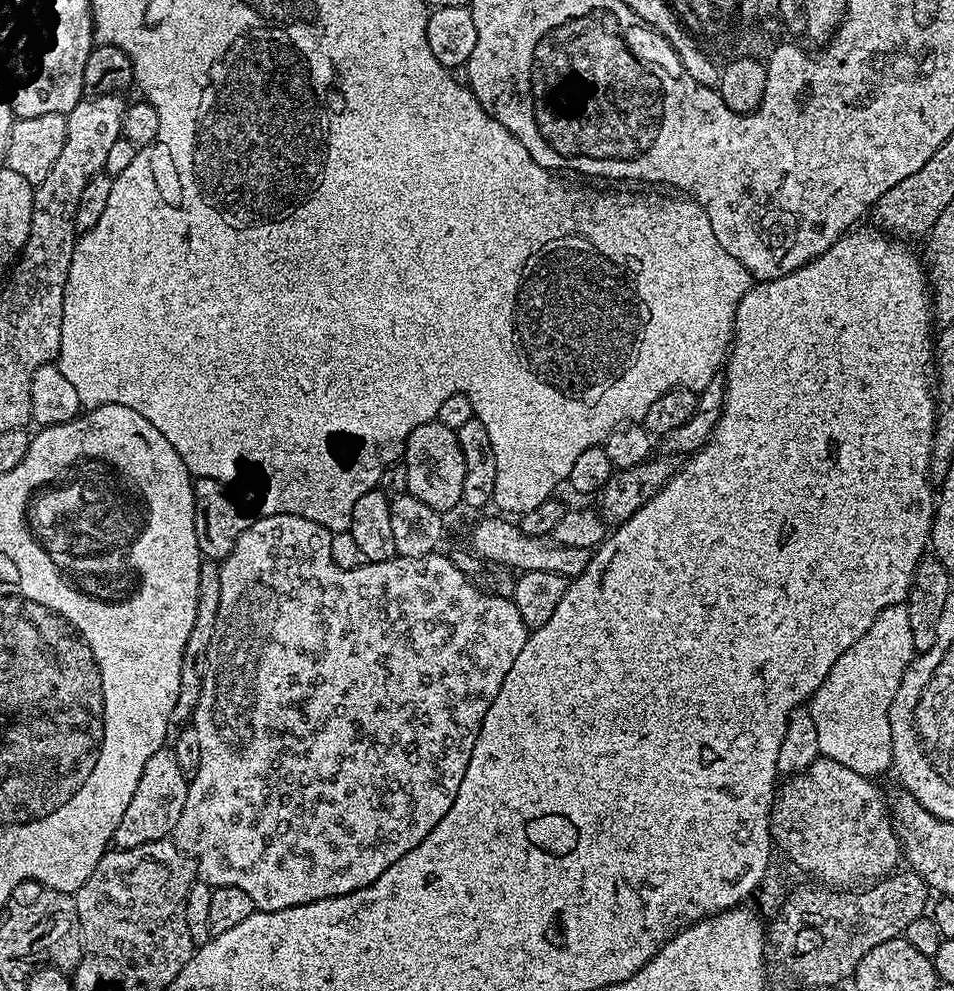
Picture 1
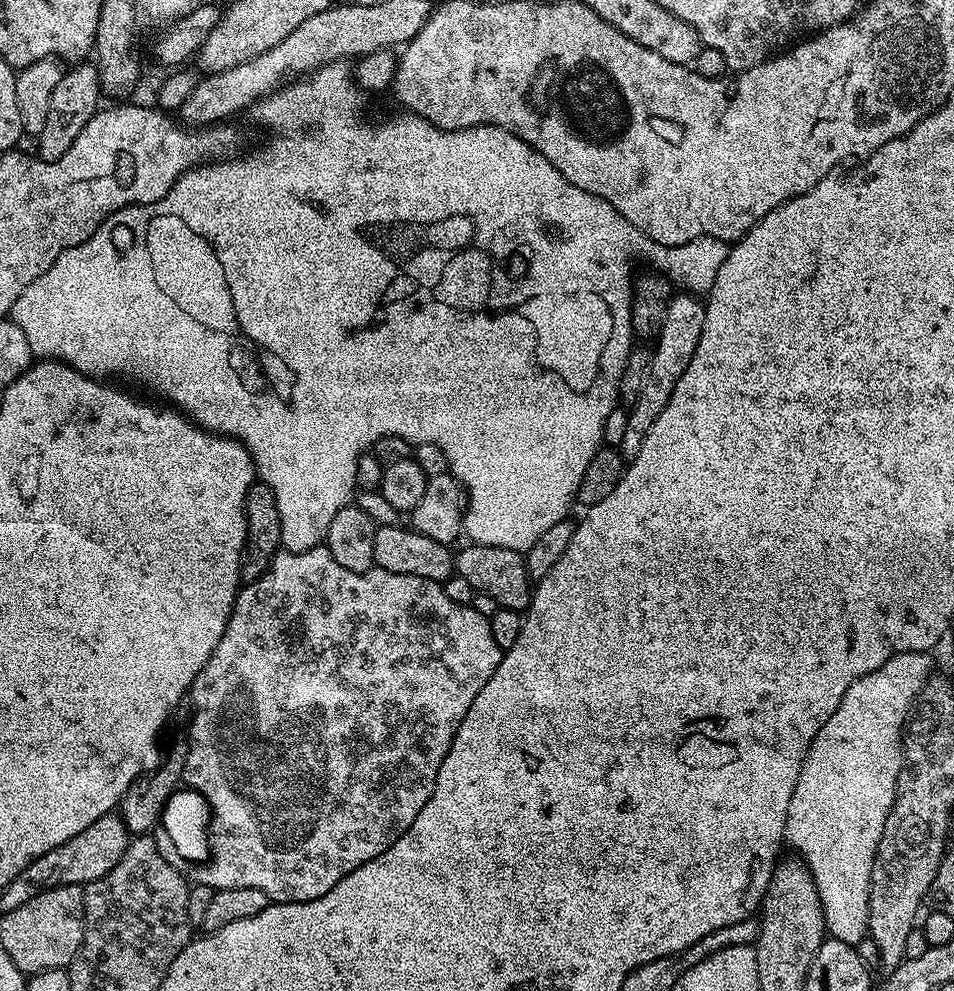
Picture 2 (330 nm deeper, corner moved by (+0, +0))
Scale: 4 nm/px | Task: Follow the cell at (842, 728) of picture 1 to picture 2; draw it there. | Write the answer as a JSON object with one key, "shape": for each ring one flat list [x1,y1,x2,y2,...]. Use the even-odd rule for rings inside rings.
{"shape":[[900,652,882,662,878,670,870,670,870,674,858,678,858,682,842,694,838,710,826,718,826,726,822,726,814,742,810,742,810,750,802,762,798,782,790,798,784,844,792,847,796,851,793,853,808,865,808,873,814,878,814,886,822,902,827,935,838,942,855,946,868,936,872,867,886,818,896,797,896,783,904,761,904,721,908,719,916,695,924,689,928,677,933,675,930,657,928,652]]}

